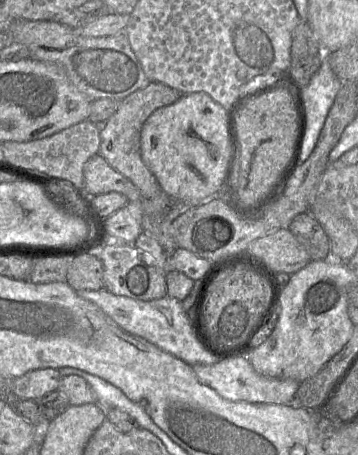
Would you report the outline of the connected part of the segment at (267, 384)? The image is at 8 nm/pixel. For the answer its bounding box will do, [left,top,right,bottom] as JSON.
[191,356,300,404]

